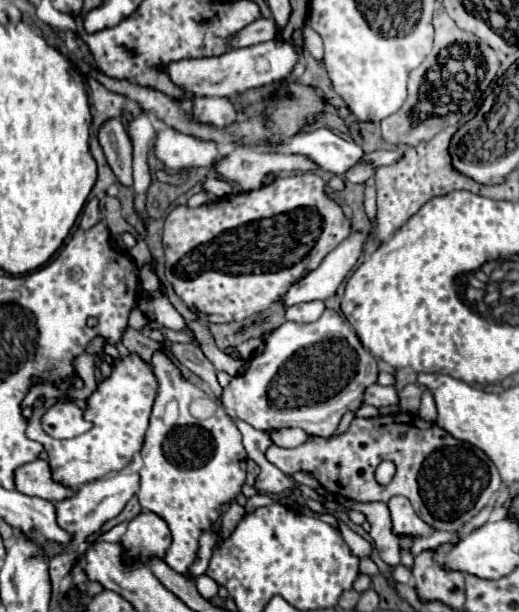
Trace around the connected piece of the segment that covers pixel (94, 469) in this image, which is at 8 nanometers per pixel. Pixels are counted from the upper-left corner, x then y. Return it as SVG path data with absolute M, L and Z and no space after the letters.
M137 353L121 355L113 359L113 371L109 377L103 377L97 383L97 389L87 397L87 409L83 417L93 423L93 427L73 439L53 439L41 427L41 419L45 415L45 399L39 397L33 403L33 415L27 425L27 437L41 443L49 457L49 467L53 481L73 489L77 485L85 485L113 471L125 469L133 461L133 453L141 451L145 443L149 413L157 395L157 377L147 361L143 361Z

